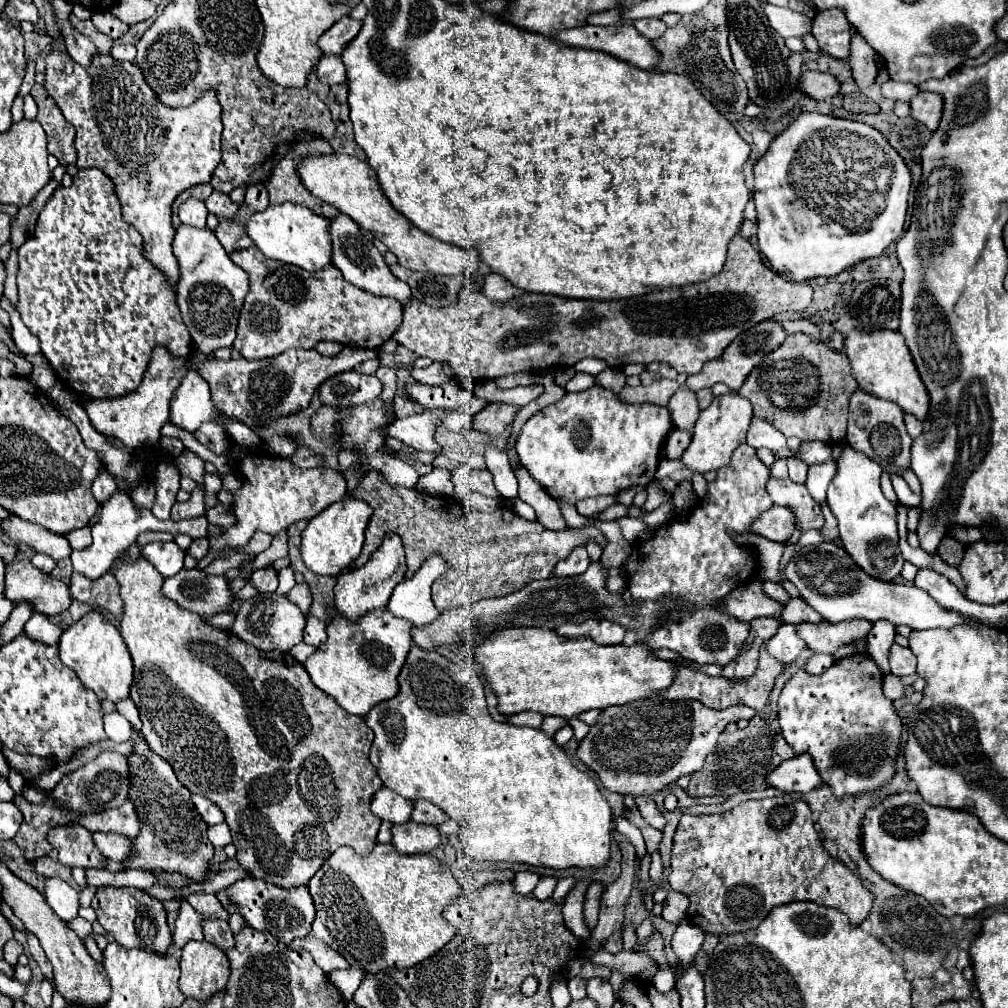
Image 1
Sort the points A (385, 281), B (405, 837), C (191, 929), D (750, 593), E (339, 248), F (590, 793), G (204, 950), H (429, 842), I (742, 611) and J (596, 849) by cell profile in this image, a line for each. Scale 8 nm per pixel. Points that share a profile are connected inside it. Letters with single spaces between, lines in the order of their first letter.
A E
B H
C
D I
F J
G

